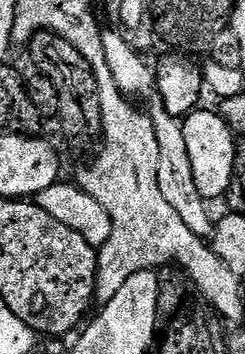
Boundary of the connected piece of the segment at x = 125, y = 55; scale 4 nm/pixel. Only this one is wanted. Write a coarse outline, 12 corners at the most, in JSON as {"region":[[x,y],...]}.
{"region":[[119,32],[104,33],[110,75],[129,98],[150,97],[158,187],[196,237],[213,232],[194,187],[184,126]]}

